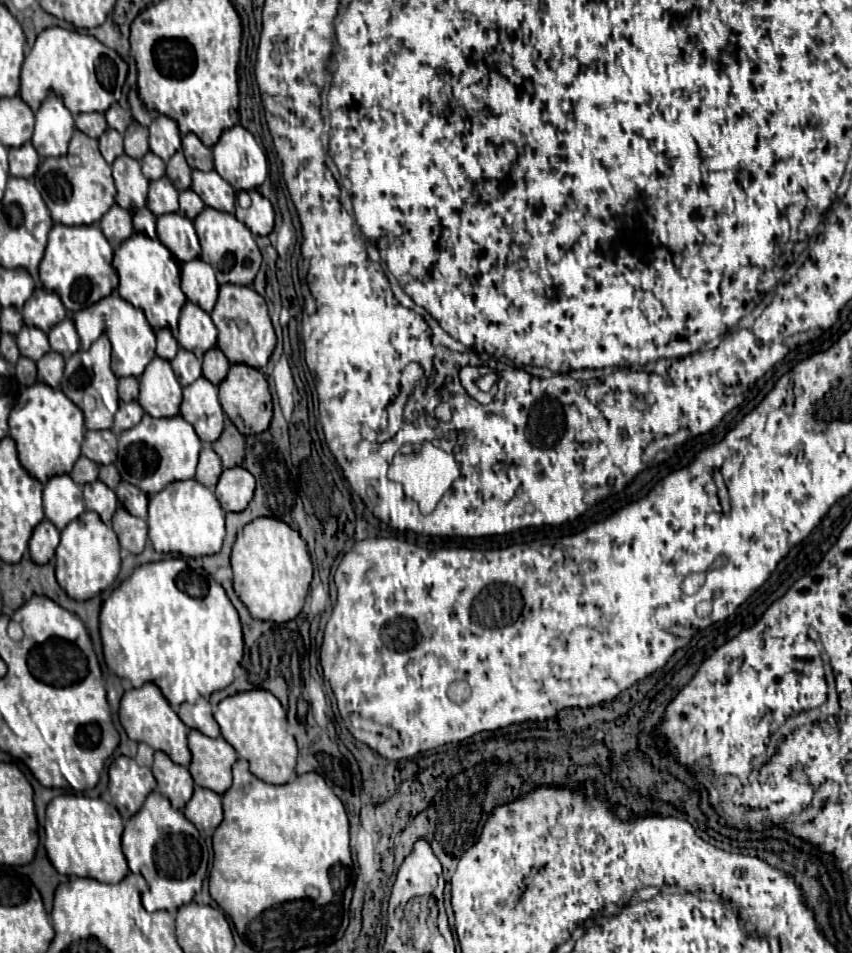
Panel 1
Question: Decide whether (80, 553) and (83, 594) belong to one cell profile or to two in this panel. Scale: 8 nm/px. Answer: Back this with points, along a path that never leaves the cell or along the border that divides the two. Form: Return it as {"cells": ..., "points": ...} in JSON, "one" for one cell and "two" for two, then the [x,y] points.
{"cells":"one","points":[[83,574]]}

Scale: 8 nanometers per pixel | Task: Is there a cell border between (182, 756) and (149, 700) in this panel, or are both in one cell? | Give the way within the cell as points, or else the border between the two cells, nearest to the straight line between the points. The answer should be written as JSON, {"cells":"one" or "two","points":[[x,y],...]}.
{"cells":"one","points":[[175,745],[173,735],[169,726]]}

